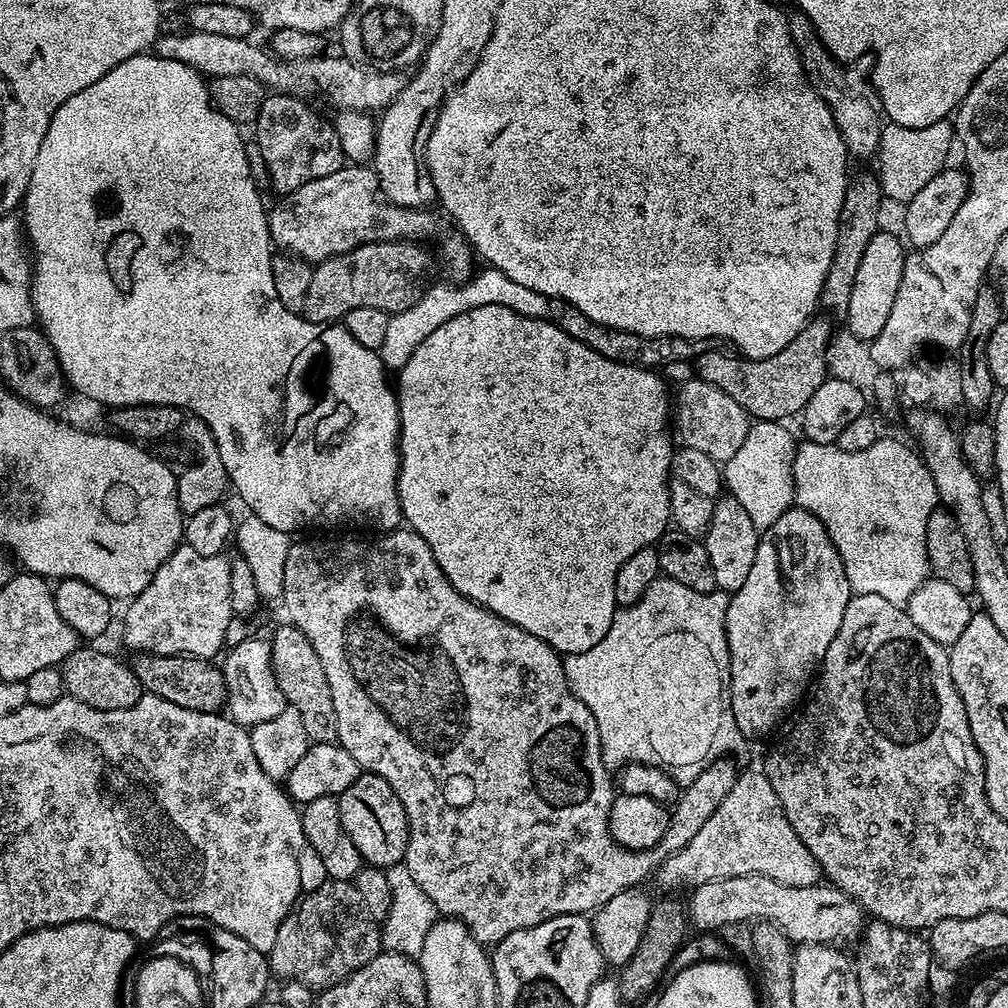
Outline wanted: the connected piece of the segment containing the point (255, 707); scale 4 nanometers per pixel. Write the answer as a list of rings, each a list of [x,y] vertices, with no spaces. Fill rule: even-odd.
[[[249,636],[226,653],[228,654],[220,669],[224,673],[227,686],[227,715],[236,724],[251,728],[259,722],[266,722],[267,719],[282,714],[282,710],[287,707],[287,700],[273,672],[271,641],[265,637],[262,639]]]

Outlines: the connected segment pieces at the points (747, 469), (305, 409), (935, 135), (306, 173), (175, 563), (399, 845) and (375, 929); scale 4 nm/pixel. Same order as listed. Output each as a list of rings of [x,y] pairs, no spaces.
[[[756,420],[748,429],[748,437],[746,442],[742,442],[742,446],[738,446],[734,458],[723,461],[722,464],[722,484],[731,496],[738,502],[742,502],[742,506],[746,506],[746,514],[750,518],[750,522],[754,522],[754,526],[760,532],[764,532],[770,526],[774,526],[774,522],[778,522],[778,518],[782,518],[782,514],[786,514],[786,510],[793,507],[796,495],[794,494],[794,458],[796,457],[797,437],[792,437],[792,432],[779,420]]]
[[[141,54],[126,58],[118,66],[114,66],[94,86],[86,86],[86,90],[78,90],[52,115],[50,126],[46,130],[46,138],[42,138],[42,146],[38,150],[36,165],[32,167],[28,189],[22,201],[22,228],[26,233],[27,243],[34,253],[34,267],[32,269],[32,303],[34,305],[34,316],[38,321],[38,327],[44,333],[44,337],[50,342],[54,354],[58,358],[60,368],[64,372],[64,379],[67,387],[84,396],[89,396],[96,404],[108,404],[109,409],[121,408],[122,406],[142,406],[143,404],[165,404],[174,406],[200,419],[213,432],[214,442],[220,451],[222,463],[226,468],[228,482],[231,491],[240,495],[242,503],[248,507],[251,515],[262,518],[266,526],[274,526],[289,534],[296,534],[299,528],[336,528],[339,524],[353,524],[356,528],[376,528],[377,533],[383,534],[392,531],[393,528],[401,527],[404,515],[400,509],[400,499],[396,489],[396,479],[400,473],[400,407],[396,405],[396,393],[393,385],[388,385],[389,373],[384,364],[380,361],[379,351],[375,348],[361,346],[355,338],[346,330],[343,323],[333,322],[330,324],[315,324],[305,320],[299,311],[282,306],[278,302],[278,293],[274,290],[274,274],[272,273],[272,261],[274,259],[274,245],[272,235],[268,229],[268,212],[260,192],[256,189],[254,170],[248,161],[246,151],[246,140],[240,137],[241,125],[236,124],[226,114],[217,110],[212,102],[212,95],[208,93],[208,80],[194,71],[186,62],[174,62],[174,58],[162,58],[155,54]]]
[[[948,120],[934,122],[925,128],[903,128],[888,122],[880,129],[880,190],[885,197],[899,202],[907,202],[934,178],[934,174],[945,167],[948,151],[954,148],[954,128]]]
[[[283,94],[265,95],[262,106],[258,110],[258,118],[254,121],[256,136],[254,142],[262,154],[263,171],[268,172],[274,187],[280,194],[293,192],[298,186],[306,186],[306,182],[314,182],[314,178],[326,178],[326,174],[334,174],[345,167],[346,157],[333,123],[323,120],[316,112],[307,108],[303,99]]]
[[[181,543],[158,566],[152,580],[136,596],[133,596],[124,612],[124,640],[137,653],[153,656],[199,656],[201,658],[215,657],[219,648],[225,647],[227,627],[234,619],[230,606],[230,566],[229,557],[221,554],[207,557],[198,554],[190,545]]]
[[[362,772],[337,800],[339,820],[346,834],[350,834],[350,842],[358,846],[358,854],[365,865],[387,870],[403,861],[408,849],[408,815],[398,794],[384,778]]]
[[[331,878],[299,901],[296,915],[308,948],[306,970],[300,978],[307,986],[323,990],[340,984],[380,955],[382,932],[379,923],[370,918],[367,904],[353,881]]]

